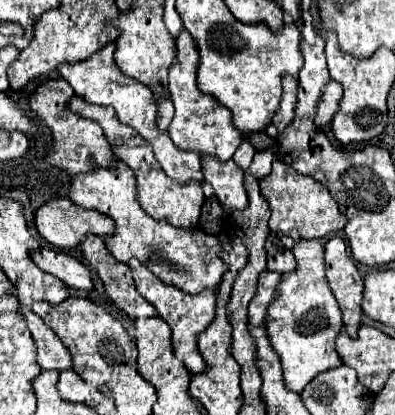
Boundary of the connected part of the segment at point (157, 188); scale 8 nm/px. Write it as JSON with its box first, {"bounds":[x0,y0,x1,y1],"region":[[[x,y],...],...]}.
{"bounds":[71,96,205,228],"region":[[[79,96],[73,98],[71,108],[73,108],[77,114],[81,114],[83,118],[89,118],[89,120],[97,122],[97,124],[103,128],[103,132],[105,132],[105,136],[107,136],[107,140],[109,140],[109,144],[111,144],[115,156],[117,156],[121,162],[125,162],[125,164],[135,172],[137,188],[139,188],[139,204],[143,206],[143,210],[145,210],[151,218],[167,220],[167,222],[171,222],[173,226],[179,226],[179,228],[195,228],[195,226],[197,226],[199,216],[201,216],[201,206],[203,206],[203,200],[205,200],[199,182],[189,182],[189,184],[185,184],[185,186],[173,182],[173,180],[161,170],[161,166],[157,164],[157,160],[155,160],[155,156],[153,156],[153,150],[151,150],[151,144],[149,144],[145,138],[141,138],[133,128],[129,128],[127,124],[121,124],[121,122],[117,120],[113,108],[109,108],[109,106],[107,106],[107,108],[103,108],[103,106],[93,106],[93,104],[85,102],[85,100],[79,98]]]}

